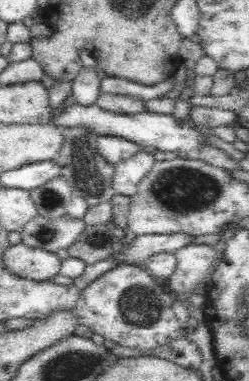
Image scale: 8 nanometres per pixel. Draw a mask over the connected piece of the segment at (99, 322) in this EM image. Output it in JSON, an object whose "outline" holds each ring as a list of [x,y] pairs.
{"outline":[[[121,264],[101,273],[80,291],[70,311],[77,325],[86,325],[102,335],[106,344],[148,352],[182,336],[183,329],[173,312],[177,297],[142,265]]]}

